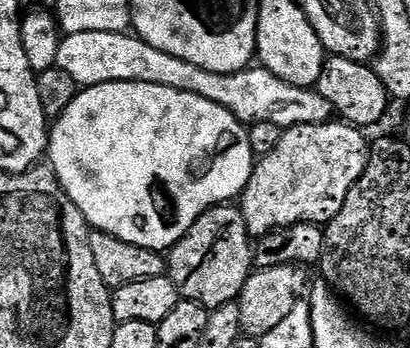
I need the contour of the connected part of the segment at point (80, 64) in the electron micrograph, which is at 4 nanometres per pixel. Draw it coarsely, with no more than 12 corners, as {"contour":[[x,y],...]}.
{"contour":[[134,33],[64,34],[55,66],[80,88],[165,85],[244,125],[319,123],[318,90],[262,65],[228,75]]}

